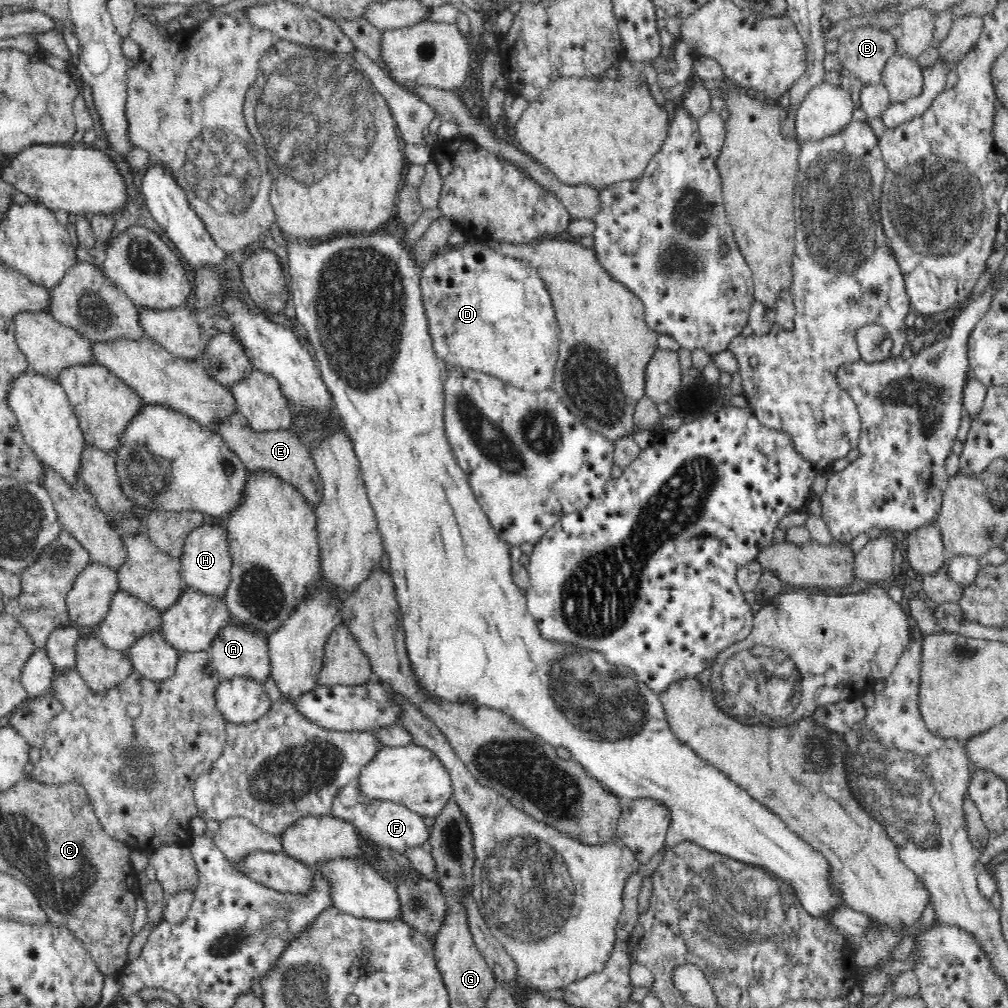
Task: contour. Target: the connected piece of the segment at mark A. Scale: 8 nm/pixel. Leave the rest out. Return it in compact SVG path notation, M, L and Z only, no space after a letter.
M228 622L227 626L220 628L208 651L211 655L212 664L221 680L234 677L250 677L262 683L271 673L267 639L258 636L254 630L241 628Z

